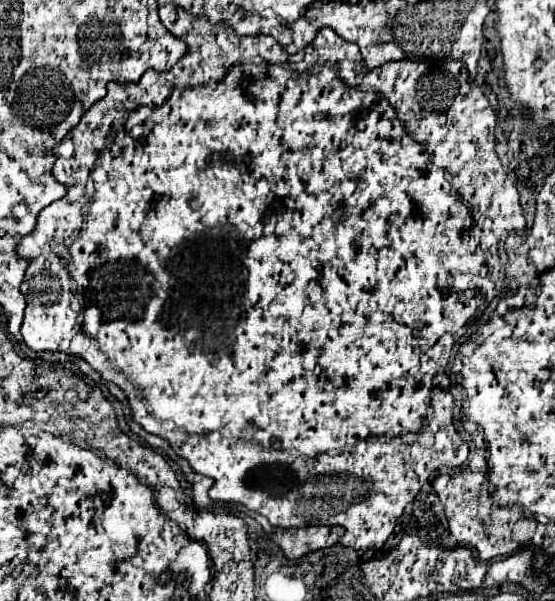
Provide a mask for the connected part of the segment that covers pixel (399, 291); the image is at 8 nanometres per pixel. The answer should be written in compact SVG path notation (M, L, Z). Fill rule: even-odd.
M197 17L197 21L193 21L193 29L191 29L191 25L189 25L189 29L177 29L177 27L169 27L169 29L177 39L183 39L187 43L187 53L173 65L173 69L167 73L147 73L137 83L117 83L117 81L107 83L107 97L97 101L93 105L93 109L89 109L89 113L85 113L81 123L75 129L71 129L65 137L67 141L73 143L71 157L65 157L63 153L55 153L57 161L53 167L53 177L57 177L57 181L63 183L65 187L75 187L75 189L67 189L63 199L59 199L53 205L49 205L47 209L43 209L37 217L37 227L29 235L25 235L17 247L19 257L29 261L25 279L21 283L21 293L25 295L25 301L27 301L25 319L21 325L23 339L33 351L51 351L51 353L61 351L67 355L81 357L105 381L113 381L127 395L135 423L139 423L147 433L153 433L153 435L167 439L171 449L177 455L181 455L183 459L187 459L197 473L203 473L203 475L209 475L215 479L213 487L209 489L211 499L227 501L227 503L241 503L247 509L265 515L271 521L271 525L283 527L283 529L285 527L307 527L311 523L313 525L341 525L341 527L345 527L345 535L341 537L341 545L351 547L351 549L381 549L385 545L385 541L389 539L389 535L393 533L395 523L401 517L403 509L415 499L415 495L419 493L423 483L431 477L431 473L453 471L453 469L461 467L469 456L468 445L461 441L461 437L453 427L452 411L455 405L453 396L448 392L448 387L442 389L441 385L437 384L437 380L446 379L447 359L449 359L449 353L457 341L459 329L465 327L473 319L477 319L479 311L487 303L487 295L495 293L495 289L501 287L499 283L505 277L502 264L505 260L503 256L506 256L504 252L506 238L511 233L519 233L525 229L525 217L523 217L523 211L519 205L519 193L517 193L513 181L507 177L499 157L495 155L493 129L495 129L497 117L495 117L487 97L483 95L481 87L477 87L475 83L473 85L469 83L467 69L463 67L461 61L449 61L443 65L443 69L439 69L439 67L429 67L427 63L403 59L403 61L385 63L385 65L377 67L375 71L371 71L371 69L363 67L365 63L363 63L363 57L359 53L359 47L355 43L345 41L343 37L337 37L337 33L333 33L333 29L329 29L329 27L321 29L317 33L315 41L295 55L285 53L285 49L281 49L281 45L273 37L267 37L267 35L239 37L233 33L231 27L227 27L223 23L213 25L213 23L209 23L207 17ZM495 185L497 185L497 195L499 195L499 213L493 209L493 205L491 207L483 205L485 203L485 189L489 189L489 195L493 195ZM63 269L67 269L69 273L65 275Z

